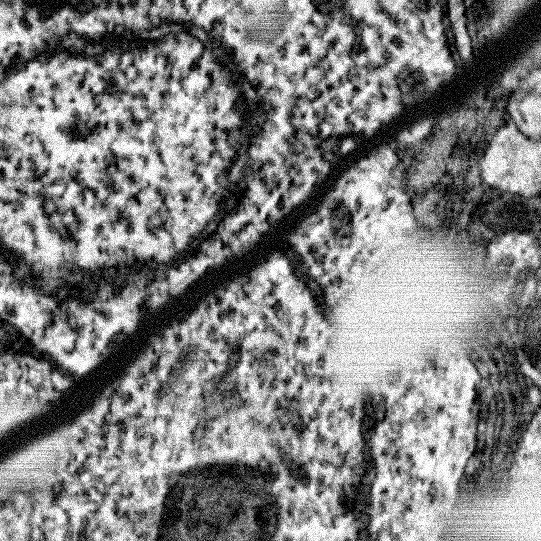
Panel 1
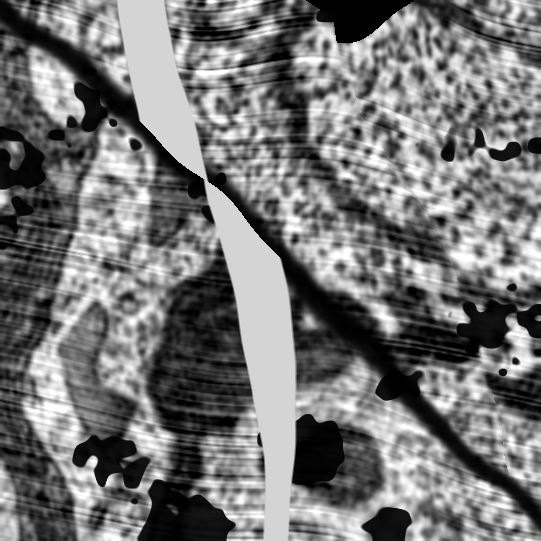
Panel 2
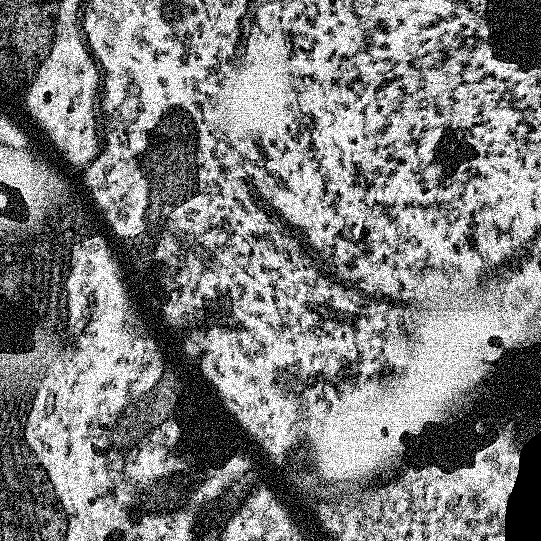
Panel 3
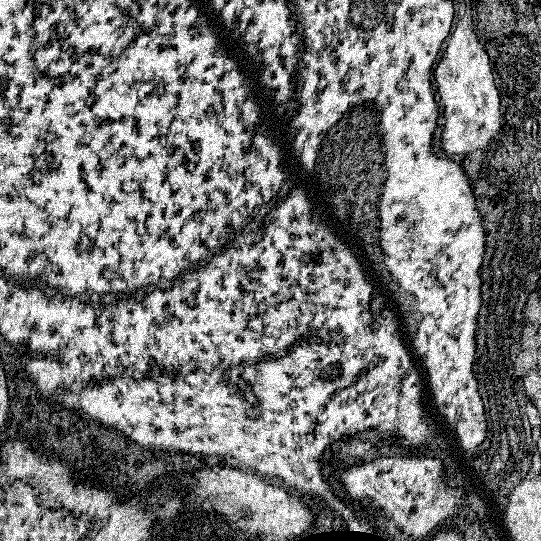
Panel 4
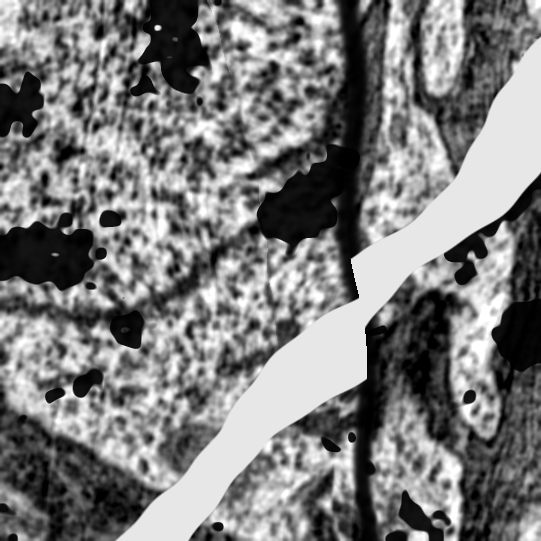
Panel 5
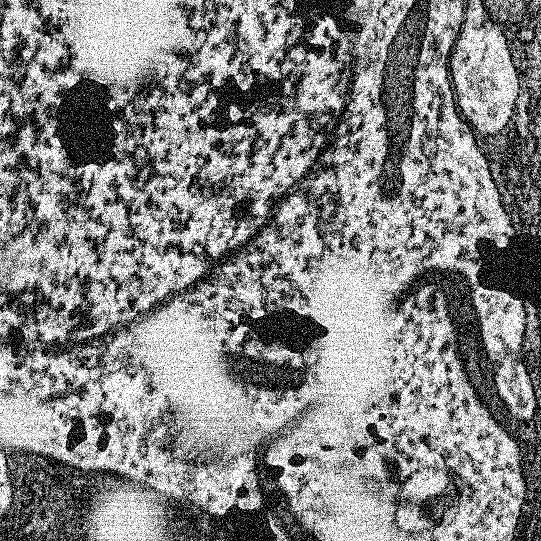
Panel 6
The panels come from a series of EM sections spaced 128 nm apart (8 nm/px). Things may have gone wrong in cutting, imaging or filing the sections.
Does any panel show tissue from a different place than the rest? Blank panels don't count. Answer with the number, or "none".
none

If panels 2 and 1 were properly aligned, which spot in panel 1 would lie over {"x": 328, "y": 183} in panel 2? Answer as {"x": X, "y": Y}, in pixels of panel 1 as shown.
{"x": 222, "y": 251}

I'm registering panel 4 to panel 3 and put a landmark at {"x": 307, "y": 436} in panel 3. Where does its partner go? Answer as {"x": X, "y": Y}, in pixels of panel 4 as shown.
{"x": 212, "y": 402}

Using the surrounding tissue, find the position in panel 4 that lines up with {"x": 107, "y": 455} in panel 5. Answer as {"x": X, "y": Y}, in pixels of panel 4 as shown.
{"x": 142, "y": 453}

